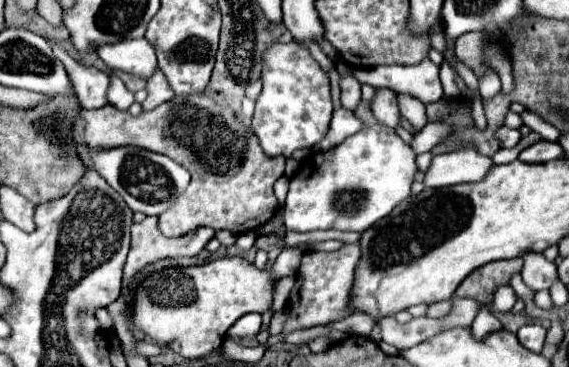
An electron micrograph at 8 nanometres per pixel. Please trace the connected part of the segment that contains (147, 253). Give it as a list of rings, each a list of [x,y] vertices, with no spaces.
[[[147,216],[143,222],[139,224],[133,224],[131,228],[131,252],[129,252],[129,258],[125,262],[125,268],[123,268],[123,284],[127,286],[127,282],[141,270],[145,268],[147,264],[155,262],[155,260],[161,260],[161,258],[179,258],[179,256],[195,256],[199,254],[205,244],[213,238],[215,230],[213,228],[197,228],[195,232],[187,232],[187,236],[179,236],[179,238],[167,238],[159,232],[157,228],[157,216]]]

